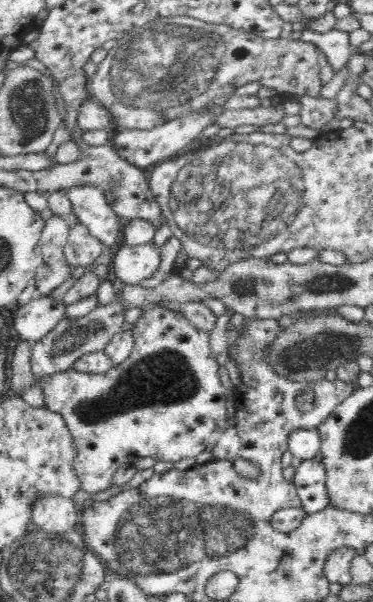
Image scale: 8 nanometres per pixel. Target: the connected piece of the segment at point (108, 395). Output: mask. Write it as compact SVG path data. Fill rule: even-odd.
M155 307L154 309L146 310L142 316L133 324L133 329L130 330L133 336L134 344L133 350L127 360L124 360L119 366L111 367L111 370L103 374L93 374L90 372L79 372L73 368L54 374L47 377L40 386L45 395L45 407L50 411L59 413L65 423L67 429L71 433L73 439L73 447L75 447L75 461L72 465L77 479L79 479L79 488L85 492L95 493L101 490L107 490L111 486L113 474L124 465L134 465L135 460L138 458L155 457L157 461L178 463L187 458L197 459L201 452L205 450L212 451L217 441L221 438L226 428L233 426L231 418L227 415L227 408L225 403L227 397L223 389L223 384L219 379L219 367L216 355L212 351L211 334L206 331L199 330L195 325L191 324L189 319L181 313L181 310L169 310L165 307Z

